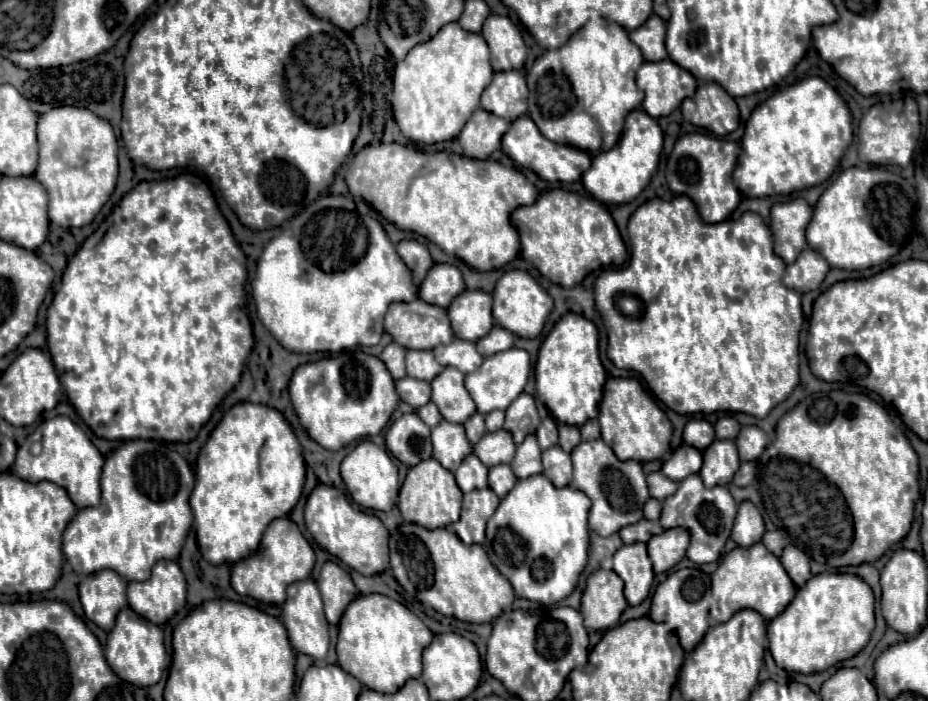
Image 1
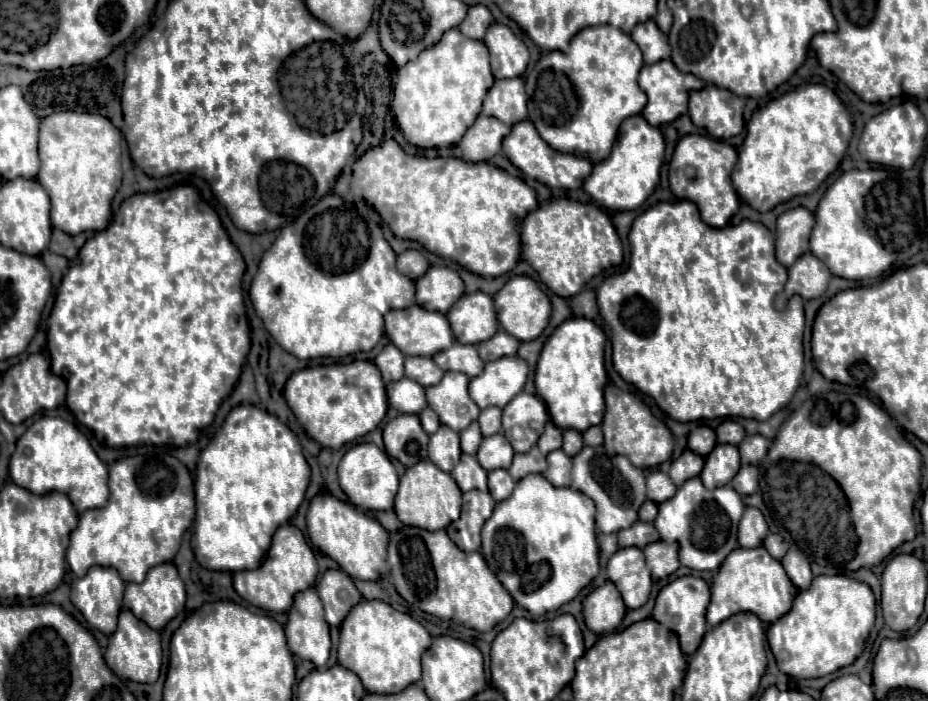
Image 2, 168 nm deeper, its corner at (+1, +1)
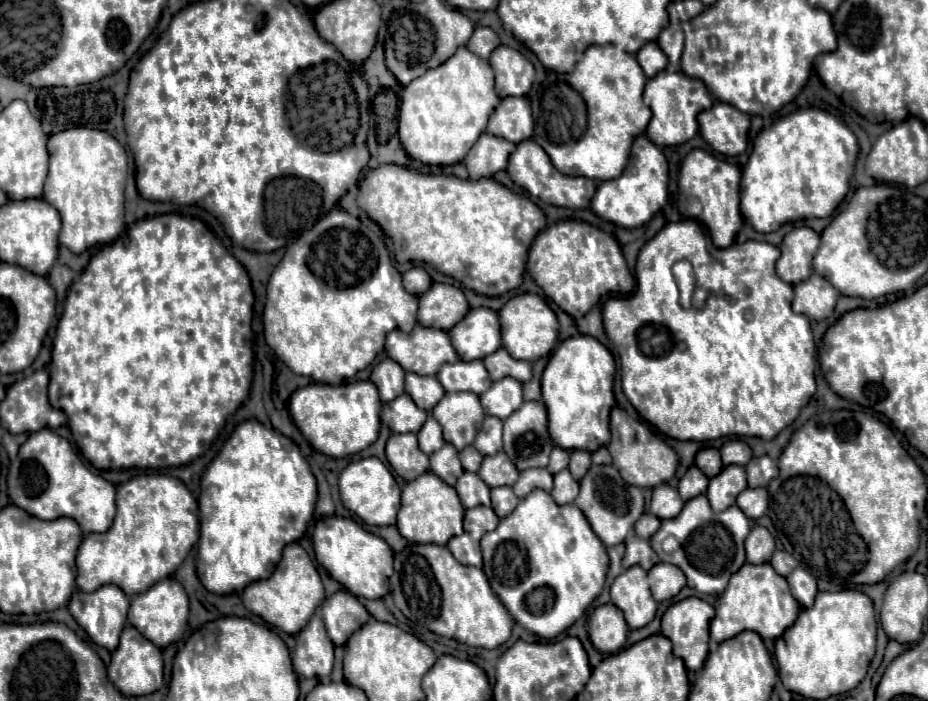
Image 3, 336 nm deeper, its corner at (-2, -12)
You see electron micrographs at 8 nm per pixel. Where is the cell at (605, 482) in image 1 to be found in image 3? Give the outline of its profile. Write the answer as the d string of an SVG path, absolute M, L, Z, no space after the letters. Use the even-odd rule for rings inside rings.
M592 465L588 469L588 475L580 481L580 495L576 499L576 507L584 513L598 539L606 543L606 547L610 547L622 543L632 531L636 519L644 513L644 495L638 487L626 485L612 465Z

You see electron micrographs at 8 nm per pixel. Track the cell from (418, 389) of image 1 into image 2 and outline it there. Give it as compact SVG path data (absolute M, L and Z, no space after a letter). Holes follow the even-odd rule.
M401 378L399 382L387 384L387 398L389 406L403 414L419 414L425 406L425 388L411 378Z

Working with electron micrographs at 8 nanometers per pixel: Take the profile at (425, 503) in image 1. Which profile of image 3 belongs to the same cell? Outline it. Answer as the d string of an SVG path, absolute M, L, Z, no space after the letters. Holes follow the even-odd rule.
M426 471L418 479L406 483L402 489L402 507L398 511L398 531L410 543L436 543L446 545L448 539L462 535L462 517L464 507L454 491L454 487L446 485L432 471Z

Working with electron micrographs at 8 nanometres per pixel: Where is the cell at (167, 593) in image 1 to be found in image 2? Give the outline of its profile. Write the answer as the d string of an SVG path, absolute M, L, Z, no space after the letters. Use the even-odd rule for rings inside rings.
M171 562L157 564L157 566L153 566L153 570L149 570L143 584L135 584L135 582L127 584L123 606L129 608L145 624L153 626L155 630L161 630L171 618L175 618L185 608L185 584L177 574L175 564L171 564Z

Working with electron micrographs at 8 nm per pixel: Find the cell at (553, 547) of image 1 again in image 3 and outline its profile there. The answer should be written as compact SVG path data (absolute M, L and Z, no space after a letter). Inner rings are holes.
M540 489L524 497L518 507L498 523L496 531L484 535L482 555L490 587L504 607L508 607L508 613L526 631L544 639L558 637L586 613L592 601L600 595L608 571L606 547L584 519L584 513L576 505L556 505L550 493Z

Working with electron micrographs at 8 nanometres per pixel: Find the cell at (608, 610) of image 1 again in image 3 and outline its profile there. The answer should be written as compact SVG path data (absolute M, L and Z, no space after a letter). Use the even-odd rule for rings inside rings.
M612 603L596 607L588 619L590 641L602 655L612 655L618 649L622 649L628 631L630 629L624 621L624 613Z

